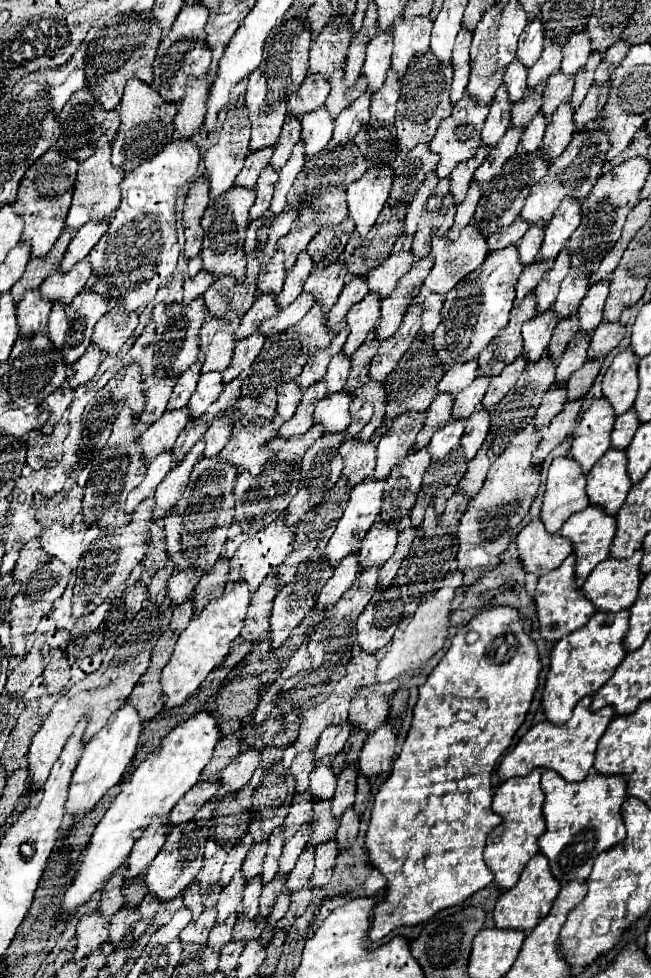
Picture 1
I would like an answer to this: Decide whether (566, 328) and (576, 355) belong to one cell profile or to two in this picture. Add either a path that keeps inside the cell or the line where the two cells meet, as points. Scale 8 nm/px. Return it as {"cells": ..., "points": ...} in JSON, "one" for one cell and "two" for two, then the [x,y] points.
{"cells":"two","points":[[556,366],[559,364],[568,343],[578,333]]}

